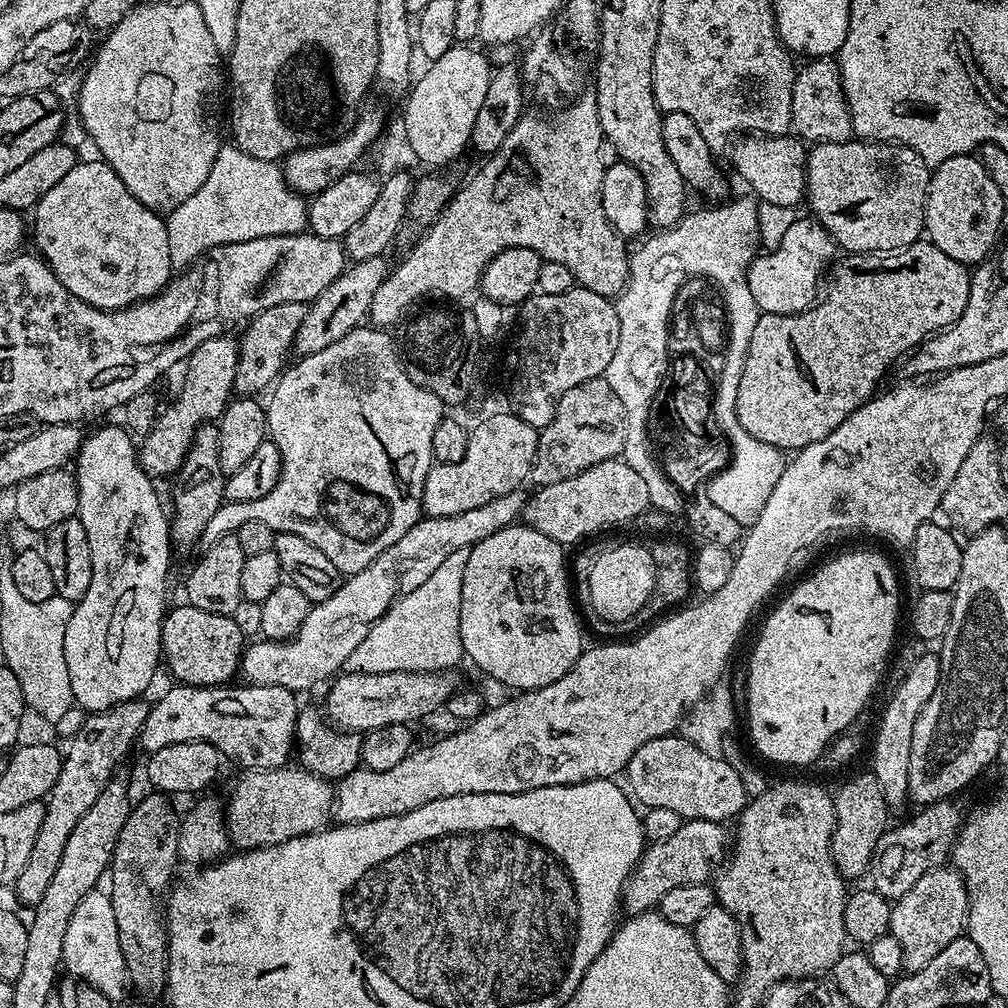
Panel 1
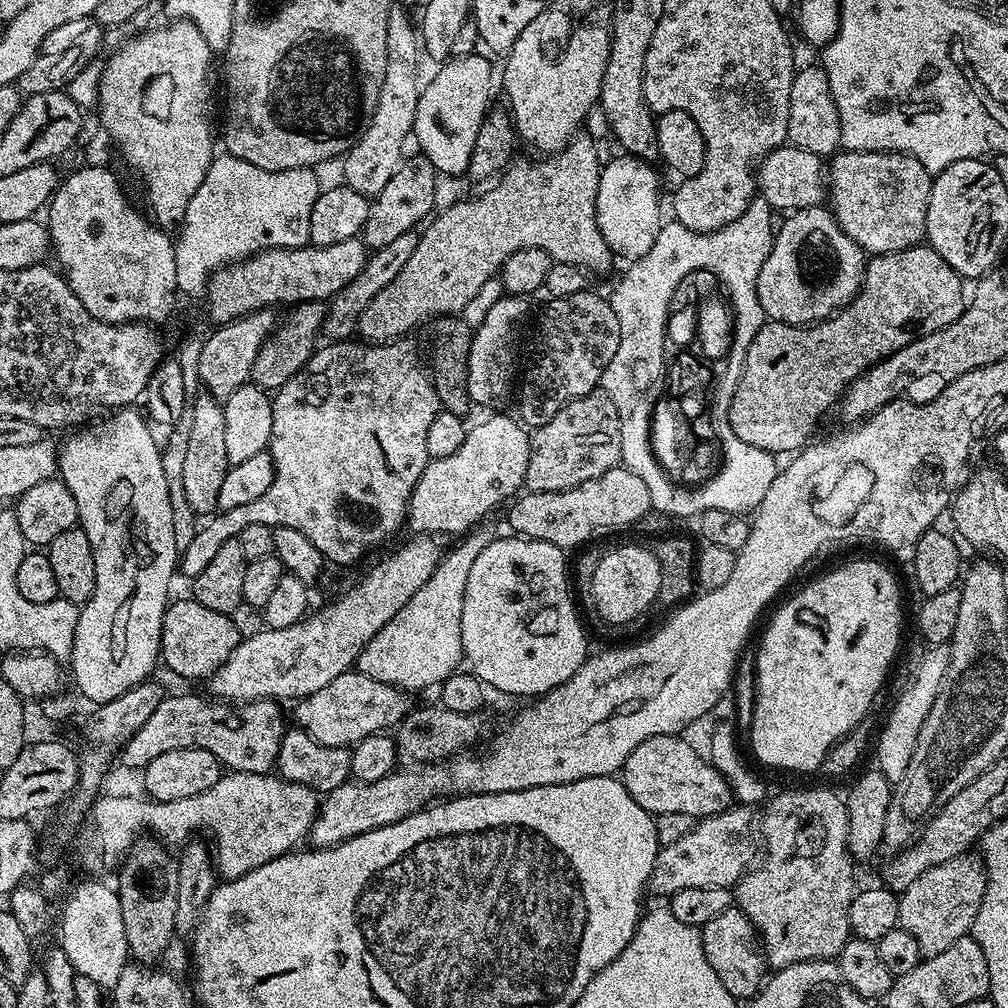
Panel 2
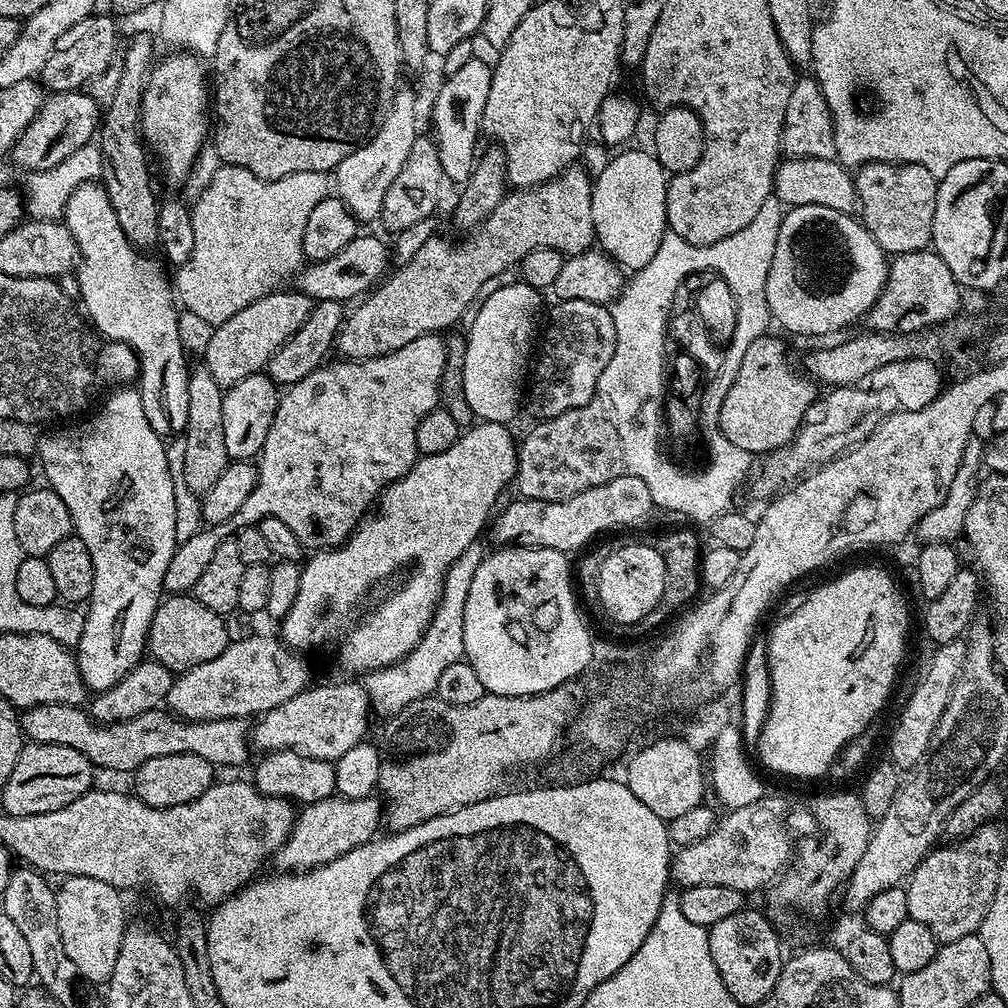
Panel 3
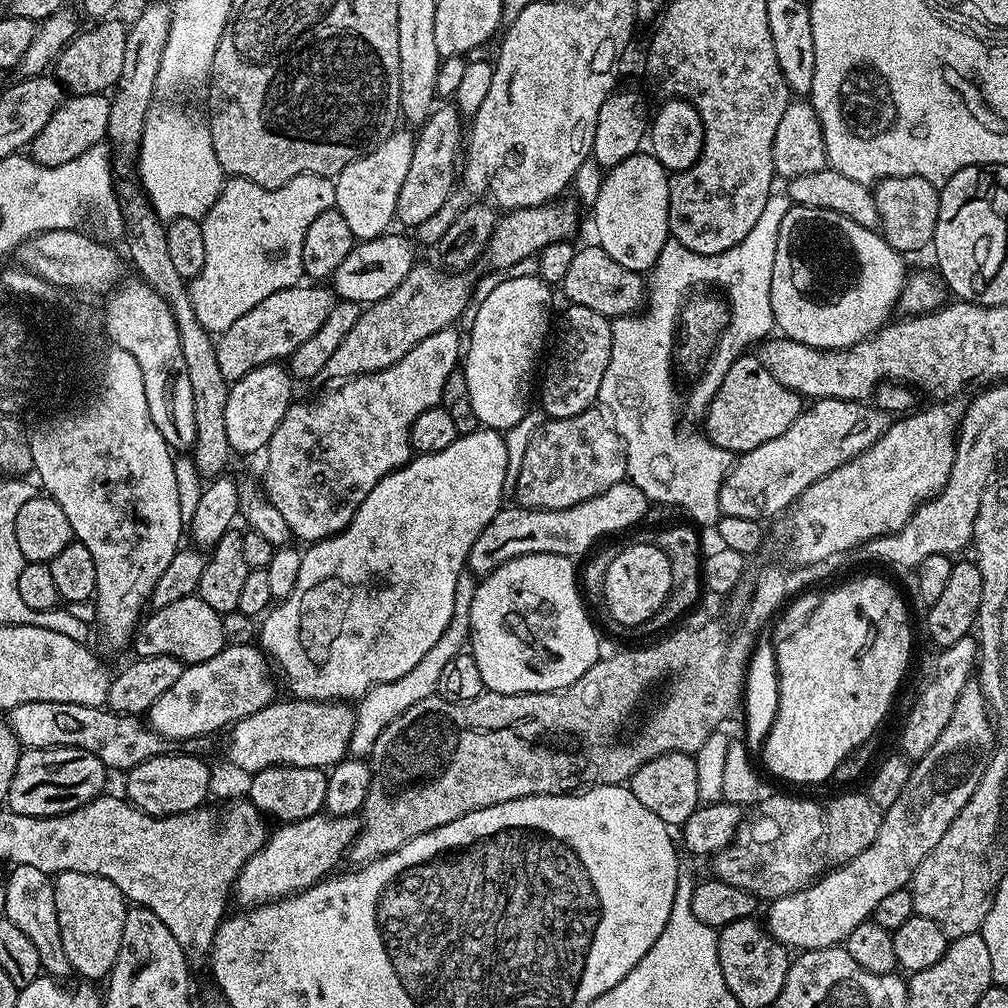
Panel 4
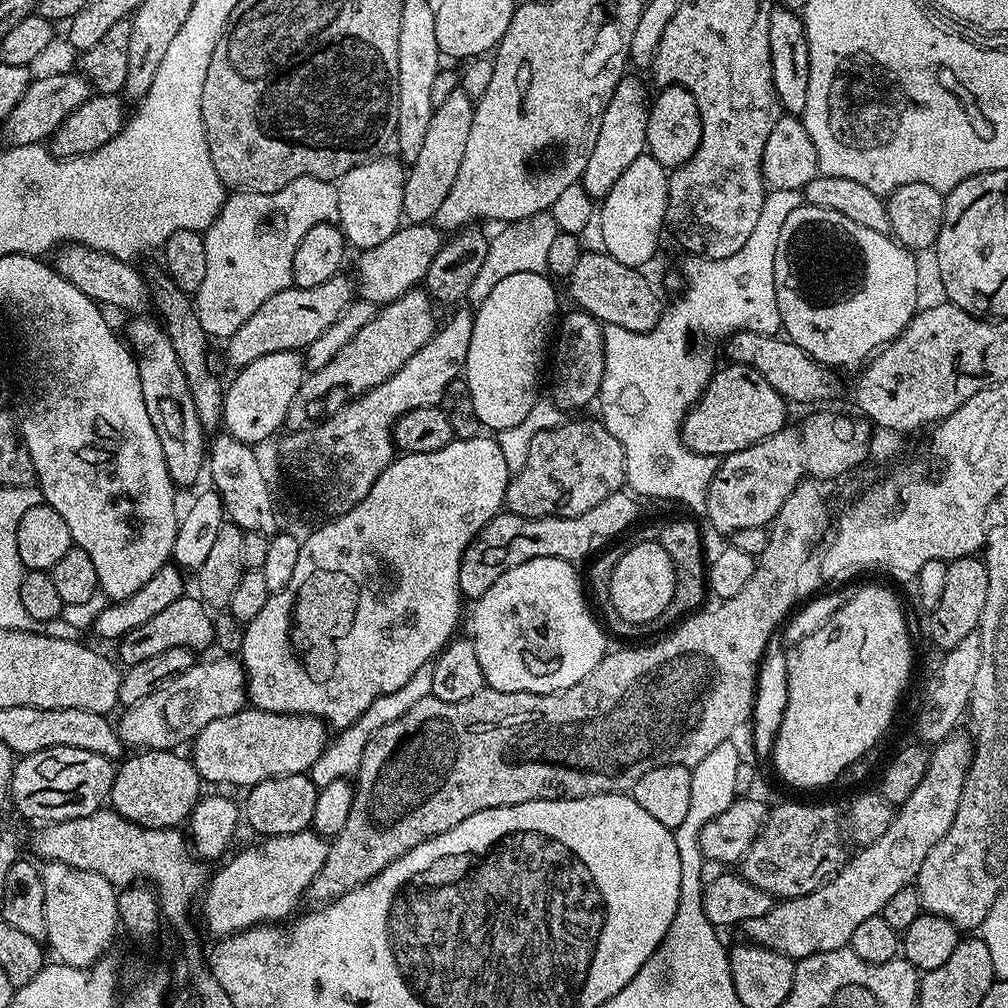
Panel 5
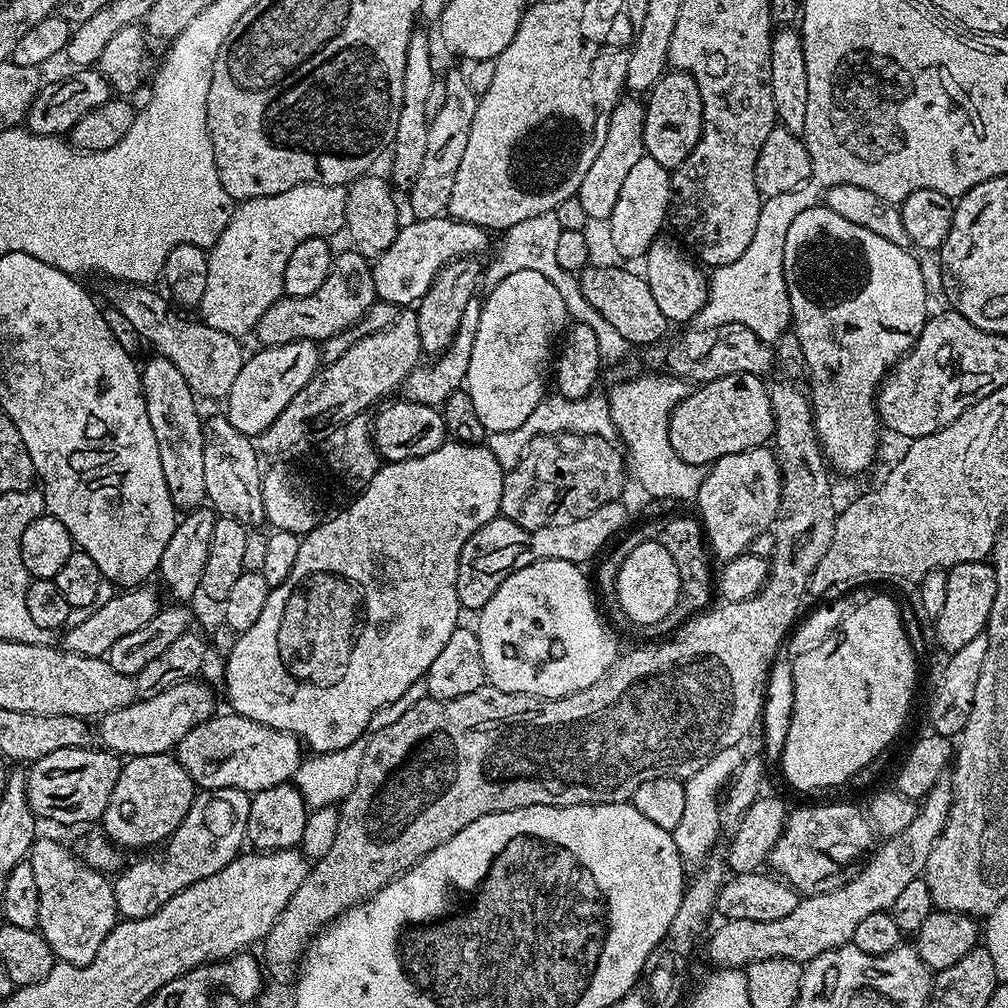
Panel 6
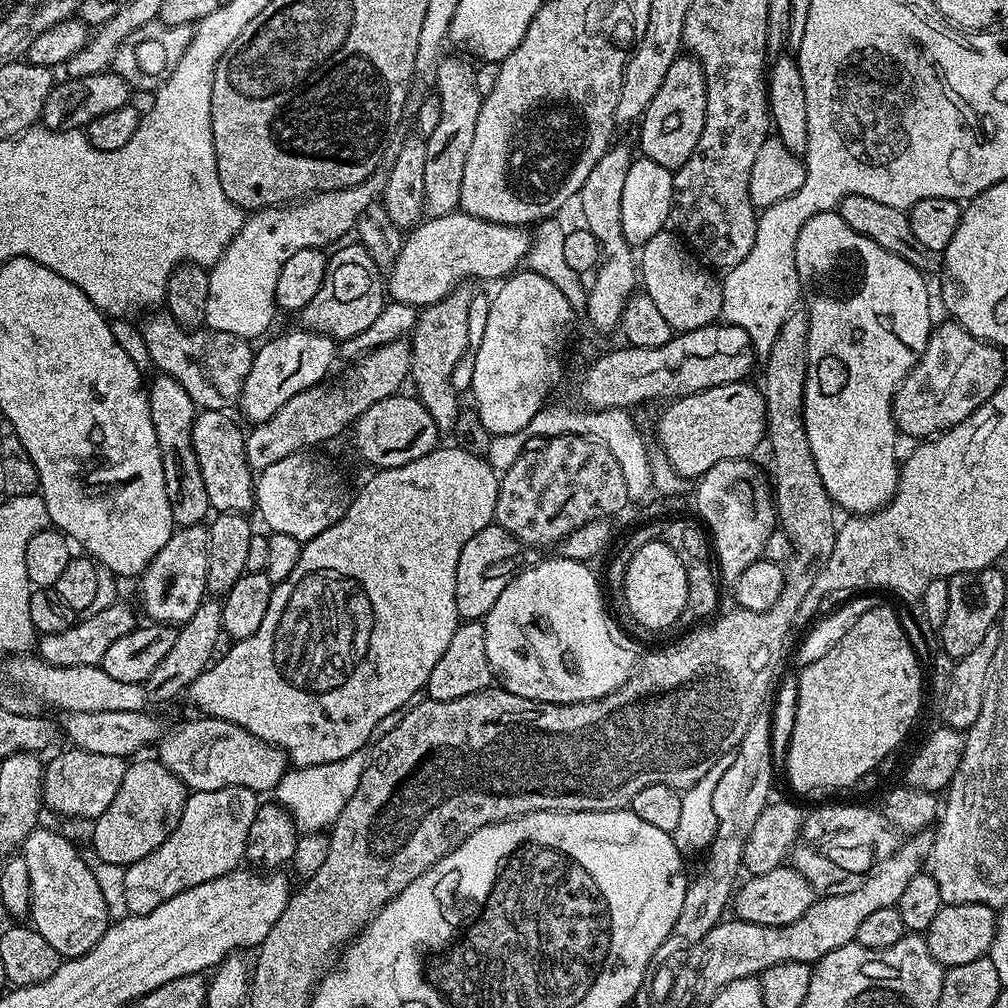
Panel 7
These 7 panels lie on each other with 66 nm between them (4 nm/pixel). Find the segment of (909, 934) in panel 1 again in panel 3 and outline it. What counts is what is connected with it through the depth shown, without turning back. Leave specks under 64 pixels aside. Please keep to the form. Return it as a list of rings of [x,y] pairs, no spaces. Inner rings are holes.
[[[989,822],[983,824],[978,830],[974,830],[970,836],[948,842],[952,844],[946,845],[945,848],[943,846],[933,848],[908,877],[906,881],[908,919],[922,922],[922,926],[926,926],[940,944],[949,944],[958,938],[979,933],[980,924],[986,918],[986,910],[990,910],[990,902],[998,886],[1000,863],[1006,859],[1004,832],[999,828],[1000,826],[999,823]]]

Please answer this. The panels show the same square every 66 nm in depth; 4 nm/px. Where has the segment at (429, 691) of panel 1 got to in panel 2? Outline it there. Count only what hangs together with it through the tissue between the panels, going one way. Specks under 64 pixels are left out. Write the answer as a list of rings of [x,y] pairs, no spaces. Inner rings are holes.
[[[349,670],[338,674],[330,686],[322,686],[322,690],[314,690],[314,694],[304,697],[295,708],[300,719],[297,720],[299,727],[323,748],[348,748],[362,738],[399,725],[409,715],[408,700],[409,693],[403,688],[395,688],[361,672]]]

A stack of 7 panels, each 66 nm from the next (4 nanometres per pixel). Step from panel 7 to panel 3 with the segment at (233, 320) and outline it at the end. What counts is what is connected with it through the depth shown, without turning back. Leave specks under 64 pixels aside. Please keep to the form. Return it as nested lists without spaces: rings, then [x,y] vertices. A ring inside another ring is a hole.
[[[223,164],[218,171],[215,172],[214,178],[197,195],[196,202],[191,205],[192,214],[191,221],[194,229],[194,250],[191,251],[191,258],[184,265],[179,265],[174,272],[173,287],[177,294],[179,303],[198,319],[208,323],[208,326],[216,327],[222,322],[226,322],[228,318],[232,318],[238,310],[244,309],[252,301],[256,301],[260,297],[279,289],[285,278],[291,279],[299,273],[300,268],[304,264],[304,247],[302,246],[302,237],[306,230],[307,219],[310,213],[317,206],[318,202],[325,199],[330,192],[329,177],[318,171],[302,171],[301,173],[288,174],[282,179],[264,180],[258,178],[257,175],[251,174],[250,170],[245,167],[234,166],[233,164]]]

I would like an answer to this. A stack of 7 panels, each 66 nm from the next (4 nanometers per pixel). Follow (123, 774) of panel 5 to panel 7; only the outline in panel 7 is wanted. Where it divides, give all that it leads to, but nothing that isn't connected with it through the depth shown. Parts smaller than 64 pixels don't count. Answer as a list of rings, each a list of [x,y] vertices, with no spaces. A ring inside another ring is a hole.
[[[133,759],[128,764],[126,774],[122,778],[122,786],[118,786],[118,794],[114,794],[114,802],[110,802],[110,806],[106,806],[106,810],[97,816],[91,825],[92,848],[96,851],[95,859],[102,863],[127,866],[146,858],[146,854],[158,850],[158,846],[162,846],[162,842],[170,838],[174,826],[178,826],[178,818],[182,818],[182,810],[190,795],[189,789],[185,788],[184,783],[173,772],[166,770],[166,766],[160,763],[159,759],[140,759]]]

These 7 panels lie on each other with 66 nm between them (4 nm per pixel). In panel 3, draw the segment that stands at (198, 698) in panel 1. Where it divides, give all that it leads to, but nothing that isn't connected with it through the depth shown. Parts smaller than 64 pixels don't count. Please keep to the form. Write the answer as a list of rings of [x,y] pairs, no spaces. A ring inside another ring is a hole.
[[[40,704],[29,708],[22,716],[23,735],[34,744],[70,746],[82,754],[97,769],[109,768],[112,772],[135,773],[142,762],[162,758],[166,754],[198,754],[213,766],[225,764],[236,768],[248,760],[250,724],[243,716],[217,720],[182,720],[168,710],[151,708],[138,718],[116,723],[100,723],[83,707],[74,704]]]

